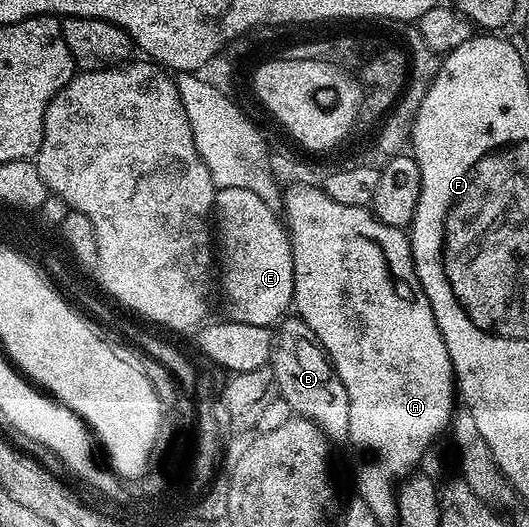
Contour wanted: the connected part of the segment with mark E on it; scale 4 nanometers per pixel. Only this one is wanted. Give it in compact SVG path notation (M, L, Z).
M221 188L215 193L213 227L217 232L217 263L223 266L223 291L227 294L227 311L231 314L228 316L234 322L245 325L271 327L278 324L288 314L295 294L291 239L277 211L265 205L261 197L249 189Z

